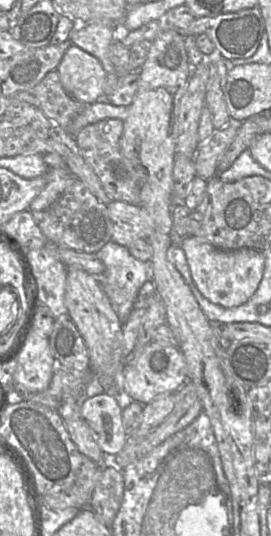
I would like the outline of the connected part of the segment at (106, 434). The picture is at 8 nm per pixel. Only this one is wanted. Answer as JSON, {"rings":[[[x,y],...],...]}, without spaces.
{"rings":[[[102,393],[81,404],[81,415],[96,433],[101,451],[117,456],[124,448],[128,434],[122,423],[122,408],[114,396]]]}

